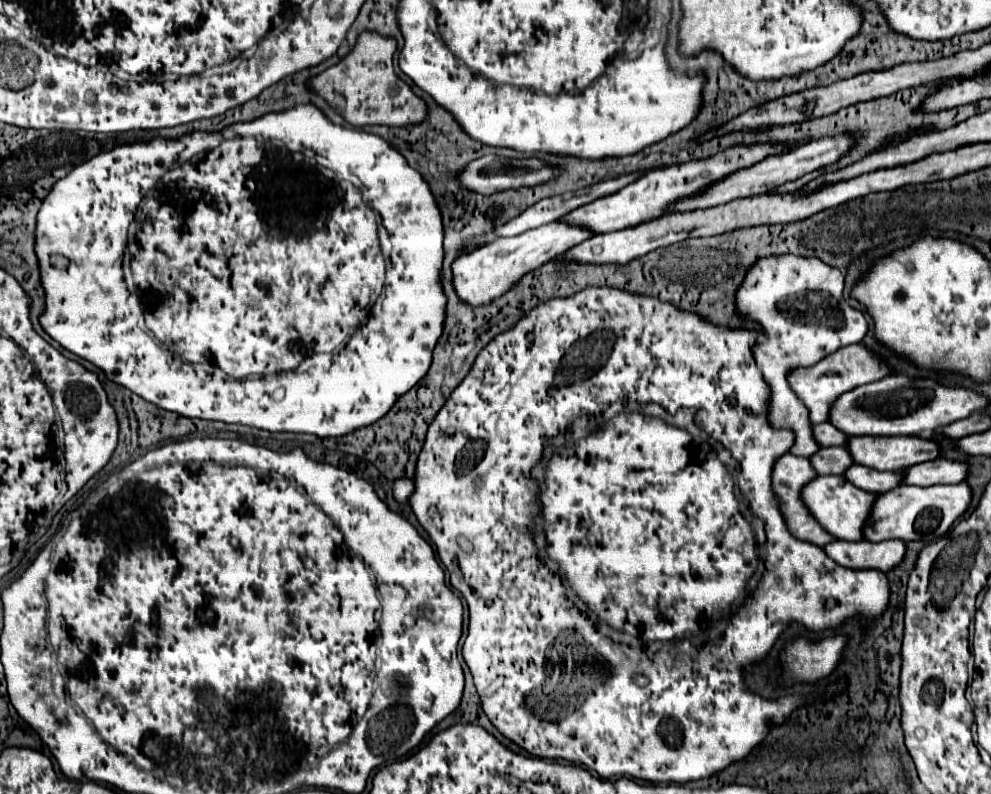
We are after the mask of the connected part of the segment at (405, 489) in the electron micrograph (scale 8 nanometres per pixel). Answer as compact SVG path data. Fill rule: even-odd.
M404 478L400 482L394 482L394 498L398 502L406 502L408 500L408 494L412 494L412 480Z

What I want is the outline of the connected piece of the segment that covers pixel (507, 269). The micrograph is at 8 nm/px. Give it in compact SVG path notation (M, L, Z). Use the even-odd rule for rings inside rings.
M562 220L528 230L526 234L520 234L514 238L498 238L496 242L482 246L478 250L474 250L472 254L464 254L462 258L458 258L452 264L456 294L462 300L472 302L476 306L480 306L484 302L492 302L492 298L506 294L506 290L512 288L516 278L520 278L528 270L534 270L536 266L540 266L556 256L562 256L572 246L578 246L588 238L592 238L590 230L580 228L580 226L570 226L568 222L562 222Z

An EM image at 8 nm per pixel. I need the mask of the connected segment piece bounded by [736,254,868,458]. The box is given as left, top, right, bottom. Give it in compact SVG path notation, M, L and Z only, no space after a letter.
M794 254L784 258L762 258L756 262L746 274L736 302L744 316L760 322L766 330L766 334L760 336L754 354L764 380L772 386L770 416L776 426L784 424L794 430L796 442L790 452L810 458L822 446L812 434L808 408L794 394L788 374L818 364L838 348L862 342L868 334L868 320L860 308L854 308L844 300L844 274L838 268L824 266L818 258L796 258Z

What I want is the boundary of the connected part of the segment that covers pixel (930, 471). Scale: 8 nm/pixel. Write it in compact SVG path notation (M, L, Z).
M936 458L932 462L924 462L920 466L912 466L904 470L904 484L916 486L936 486L936 484L958 484L964 482L970 474L970 464L960 460Z

